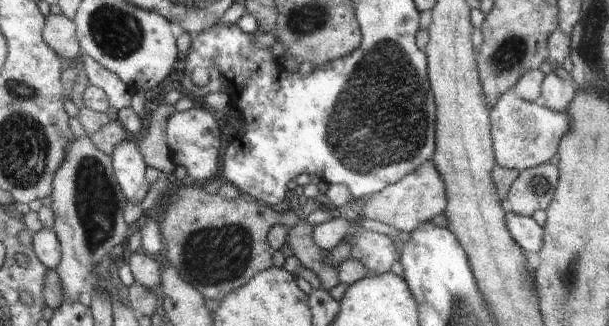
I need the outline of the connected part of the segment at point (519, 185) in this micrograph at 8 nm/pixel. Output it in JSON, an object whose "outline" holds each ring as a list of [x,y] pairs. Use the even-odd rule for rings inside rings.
{"outline":[[[555,161],[521,171],[508,190],[506,209],[519,216],[532,215],[551,206],[559,183],[560,170]]]}

